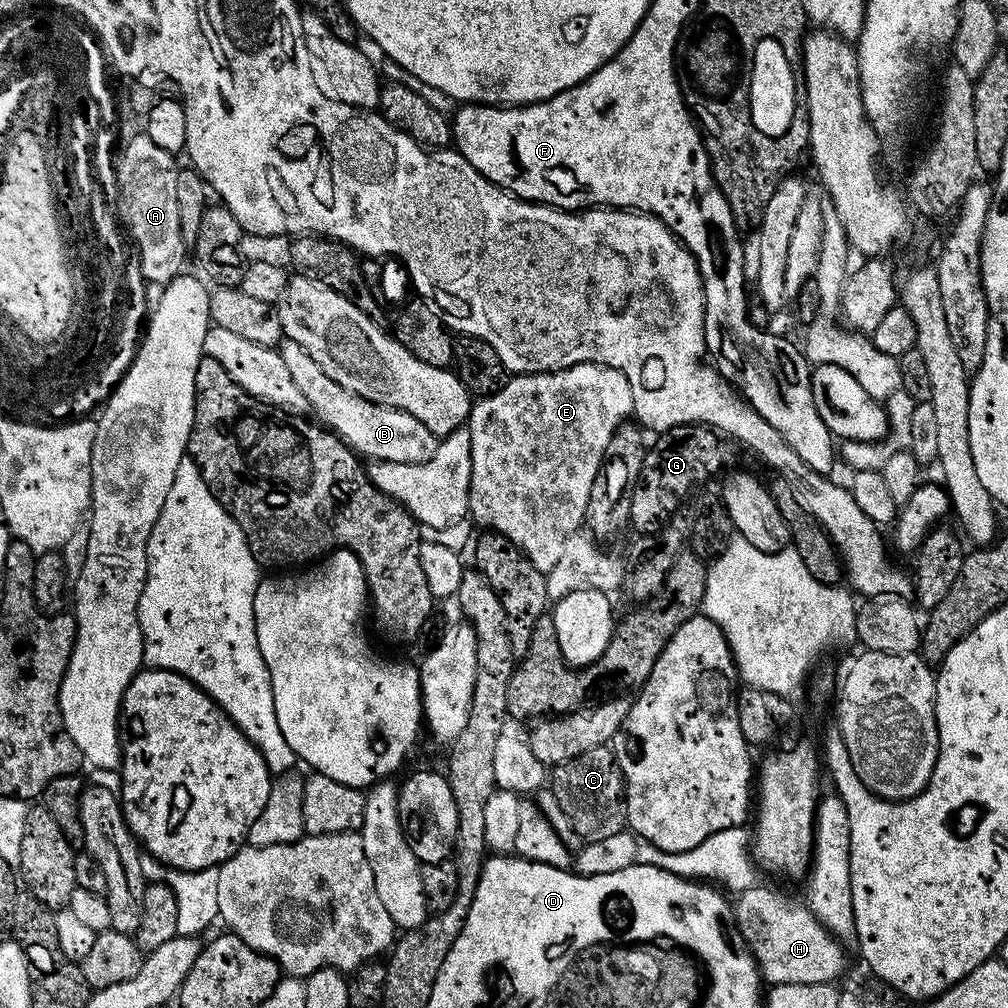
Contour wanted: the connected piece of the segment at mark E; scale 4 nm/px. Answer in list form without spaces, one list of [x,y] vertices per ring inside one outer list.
[[[579,364],[563,368],[557,372],[526,372],[513,375],[505,379],[502,390],[498,390],[492,396],[477,399],[472,405],[472,412],[467,419],[466,427],[472,439],[472,477],[470,478],[470,498],[468,499],[468,511],[471,519],[484,530],[501,532],[506,538],[517,544],[524,555],[538,566],[538,570],[550,574],[558,566],[558,558],[566,550],[566,542],[572,536],[581,531],[588,515],[588,503],[590,492],[594,486],[594,480],[600,473],[600,466],[604,462],[604,452],[610,446],[612,435],[626,418],[634,412],[634,397],[630,382],[618,370],[614,370],[605,364]]]

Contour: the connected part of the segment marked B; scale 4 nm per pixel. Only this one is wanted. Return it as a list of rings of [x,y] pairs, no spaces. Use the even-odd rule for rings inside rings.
[[[285,339],[279,345],[278,351],[286,362],[286,370],[290,370],[290,378],[294,378],[294,386],[298,386],[298,390],[302,390],[302,394],[308,400],[309,409],[313,413],[316,411],[321,416],[319,419],[361,457],[369,456],[367,459],[372,462],[385,460],[395,464],[421,464],[434,458],[438,447],[438,437],[414,413],[387,408],[385,404],[375,404],[366,398],[355,396],[353,392],[346,390],[333,378],[328,377],[323,372],[322,366],[318,366],[318,362],[314,362],[310,354],[296,341]]]

